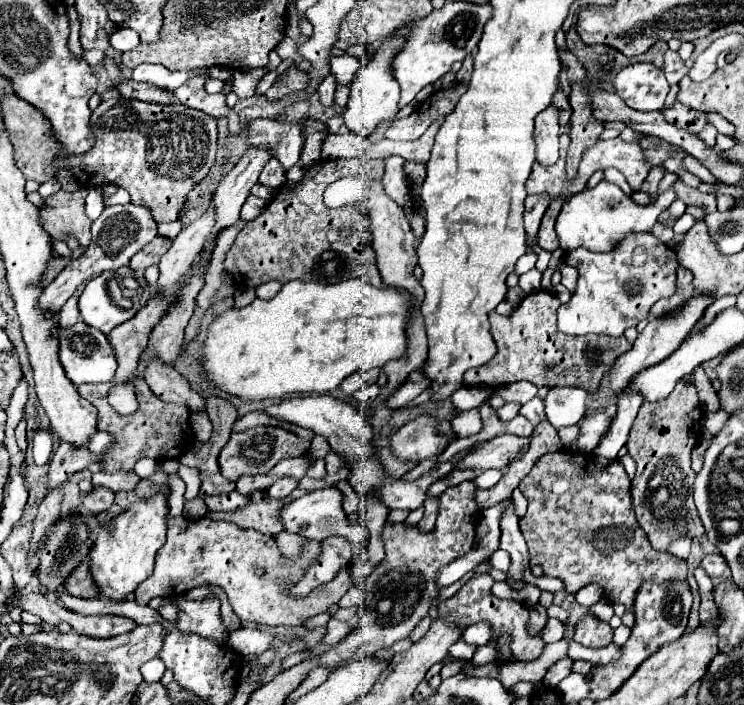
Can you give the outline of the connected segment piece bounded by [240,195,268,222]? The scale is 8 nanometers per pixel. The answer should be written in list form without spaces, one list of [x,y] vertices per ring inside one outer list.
[[[250,195],[241,208],[240,219],[244,219],[247,222],[252,221],[252,219],[256,219],[256,217],[258,217],[258,213],[260,213],[267,204],[268,202],[265,200],[254,195]]]

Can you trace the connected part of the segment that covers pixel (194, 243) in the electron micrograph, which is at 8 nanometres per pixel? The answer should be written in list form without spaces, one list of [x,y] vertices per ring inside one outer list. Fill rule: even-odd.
[[[208,207],[200,219],[192,221],[188,227],[184,227],[178,237],[172,241],[172,247],[168,253],[160,259],[160,279],[158,279],[158,291],[172,293],[190,265],[196,261],[196,255],[202,251],[204,243],[208,241],[208,233],[212,233],[212,223],[216,221],[216,207]]]

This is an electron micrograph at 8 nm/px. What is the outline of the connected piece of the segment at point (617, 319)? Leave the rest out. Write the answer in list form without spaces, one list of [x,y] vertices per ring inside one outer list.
[[[634,233],[610,253],[592,253],[584,247],[568,251],[566,263],[580,273],[572,299],[558,309],[558,331],[566,335],[600,333],[620,337],[628,327],[636,327],[646,319],[658,299],[676,291],[676,253],[652,233]]]

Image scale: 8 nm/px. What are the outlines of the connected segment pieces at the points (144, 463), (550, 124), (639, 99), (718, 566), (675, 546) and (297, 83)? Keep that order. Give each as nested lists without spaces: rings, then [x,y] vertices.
[[[142,458],[138,460],[134,466],[134,471],[140,479],[146,479],[158,470],[158,462],[150,458]]]
[[[550,105],[540,115],[536,115],[536,131],[534,131],[534,141],[536,141],[536,159],[542,165],[554,165],[558,161],[558,135],[560,135],[560,125],[558,125],[558,115],[560,111]]]
[[[634,63],[624,67],[614,77],[616,95],[638,111],[664,109],[664,99],[670,91],[670,85],[664,77],[664,71],[652,63]]]
[[[720,553],[706,555],[706,557],[702,559],[702,567],[704,567],[704,571],[706,571],[710,577],[722,577],[722,575],[726,575],[726,571],[728,571],[728,563],[726,563],[726,559],[724,559]]]
[[[681,537],[670,544],[668,552],[679,559],[686,560],[690,554],[691,543],[690,537]]]
[[[294,63],[286,67],[286,73],[284,73],[284,79],[280,79],[280,83],[274,83],[270,89],[268,89],[268,99],[280,99],[292,91],[302,91],[308,83],[308,75],[304,71],[300,71]]]

